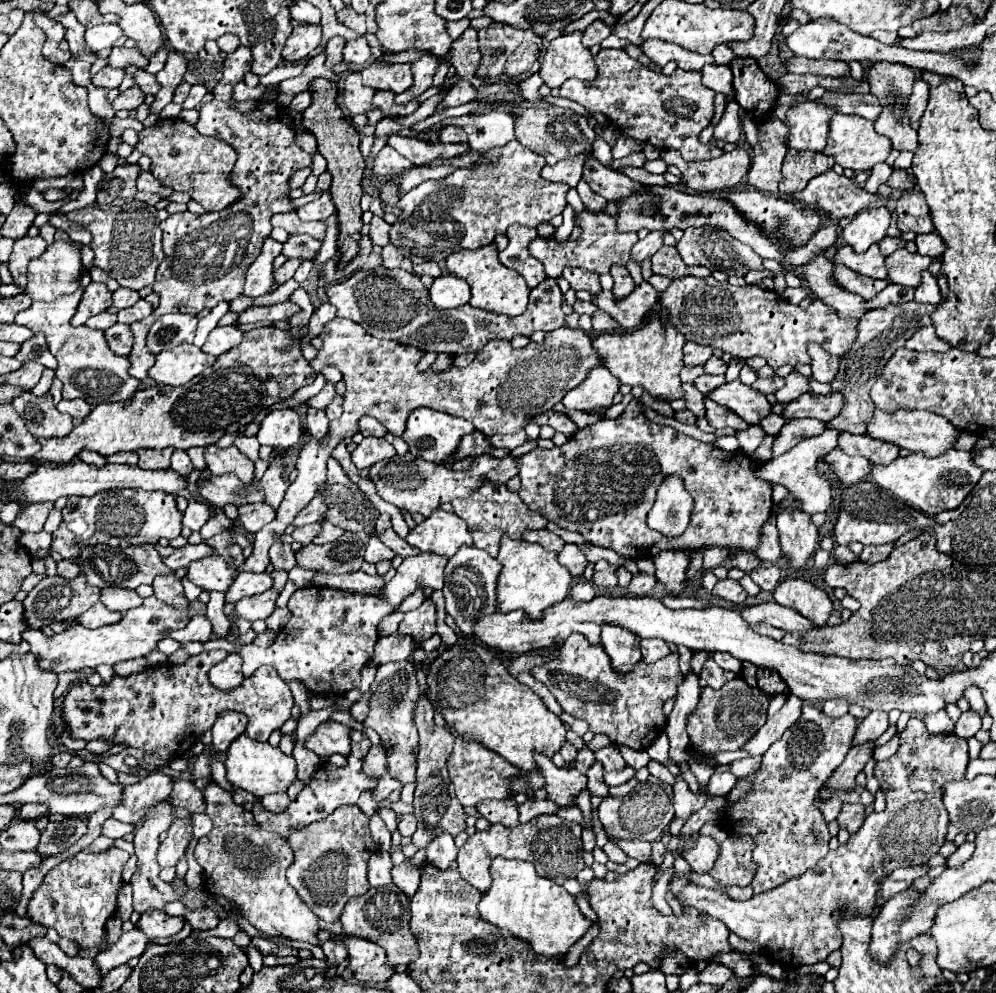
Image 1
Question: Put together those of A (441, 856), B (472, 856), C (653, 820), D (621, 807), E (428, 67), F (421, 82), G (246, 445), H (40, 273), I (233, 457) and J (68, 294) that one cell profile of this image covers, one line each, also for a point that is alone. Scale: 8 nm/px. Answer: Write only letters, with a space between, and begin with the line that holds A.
A
B
C D
E F
G
H J
I

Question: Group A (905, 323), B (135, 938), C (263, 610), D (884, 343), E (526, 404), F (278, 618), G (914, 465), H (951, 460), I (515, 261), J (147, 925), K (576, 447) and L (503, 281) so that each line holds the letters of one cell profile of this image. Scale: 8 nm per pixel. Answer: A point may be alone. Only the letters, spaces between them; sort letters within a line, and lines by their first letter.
A D
B
C
E
F
G H
I
J
K
L

